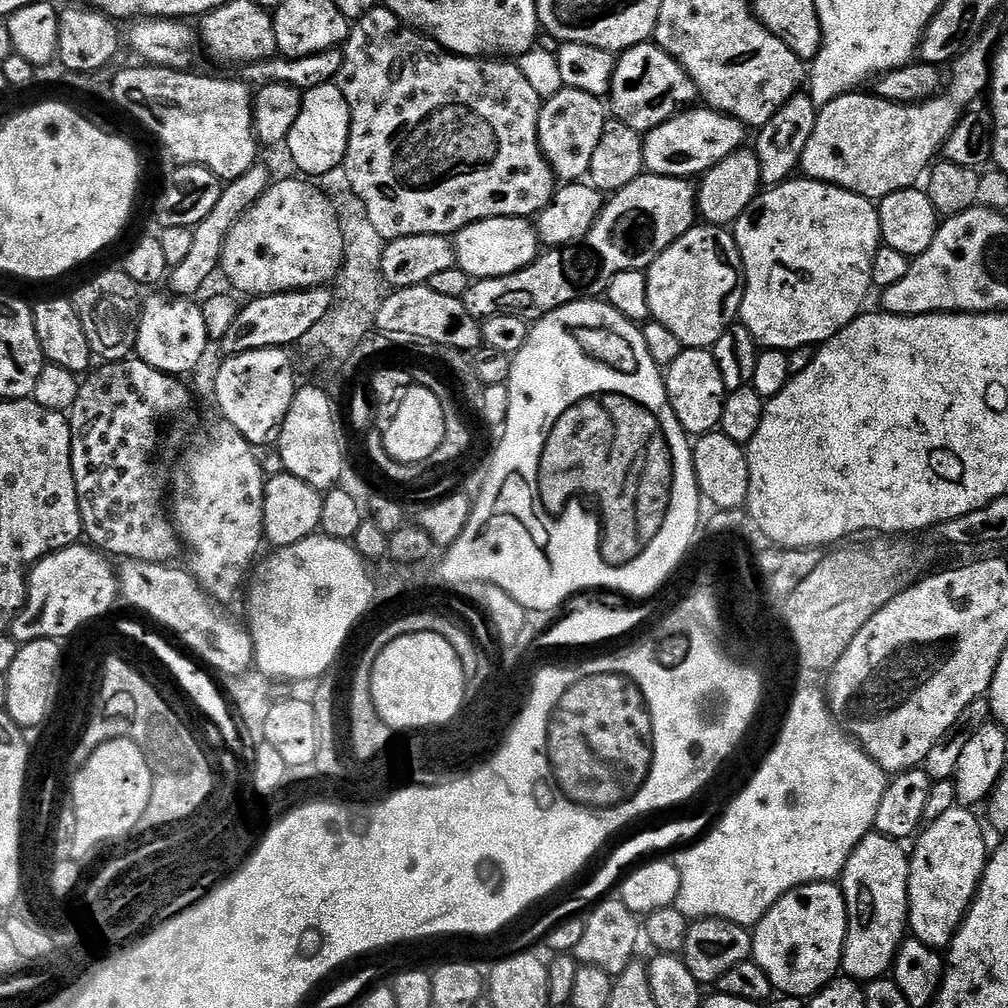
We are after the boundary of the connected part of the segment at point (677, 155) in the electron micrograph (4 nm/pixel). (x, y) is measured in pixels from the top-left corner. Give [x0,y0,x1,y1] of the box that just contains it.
[644,106,746,178]

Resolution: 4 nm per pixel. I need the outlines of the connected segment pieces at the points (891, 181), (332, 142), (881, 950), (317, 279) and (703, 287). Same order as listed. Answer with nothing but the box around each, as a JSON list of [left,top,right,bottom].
[[799,26,998,202],[286,83,351,178],[842,834,909,982],[220,178,344,298],[646,223,744,349]]

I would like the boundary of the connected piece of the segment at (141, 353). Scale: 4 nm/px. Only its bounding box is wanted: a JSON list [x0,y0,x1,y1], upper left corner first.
[135,294,210,378]

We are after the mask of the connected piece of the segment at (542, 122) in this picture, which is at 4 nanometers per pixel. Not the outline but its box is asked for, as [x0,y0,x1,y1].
[538,87,606,182]

